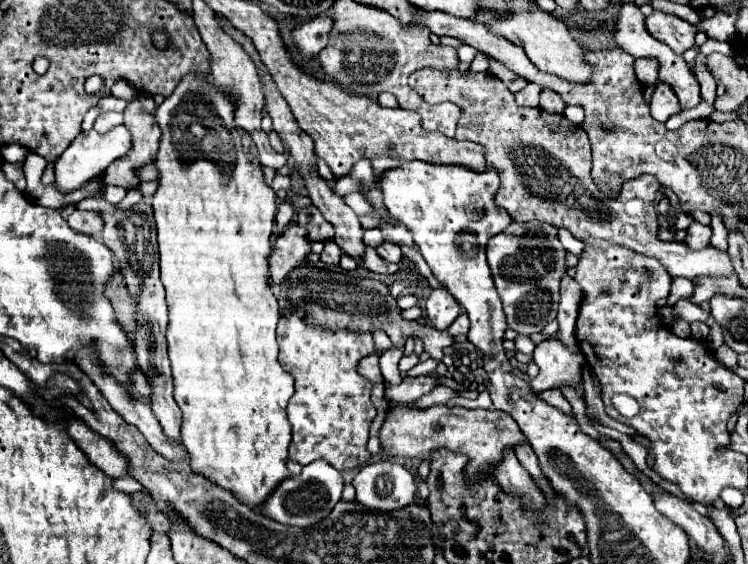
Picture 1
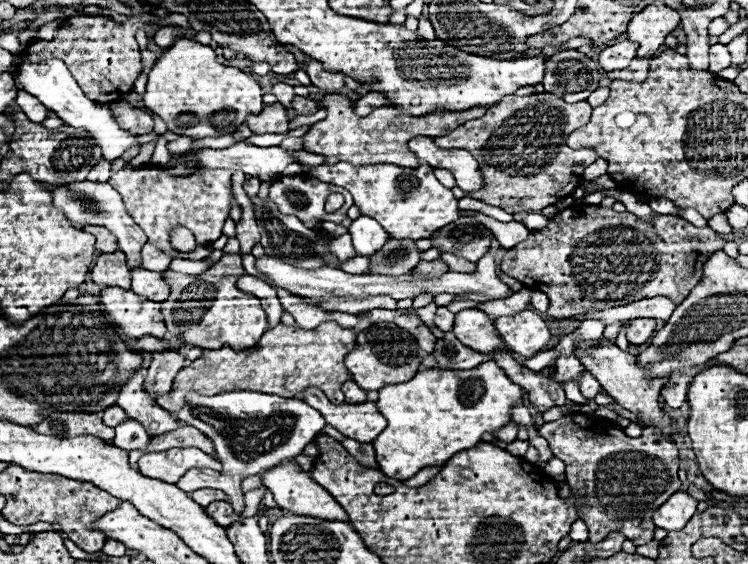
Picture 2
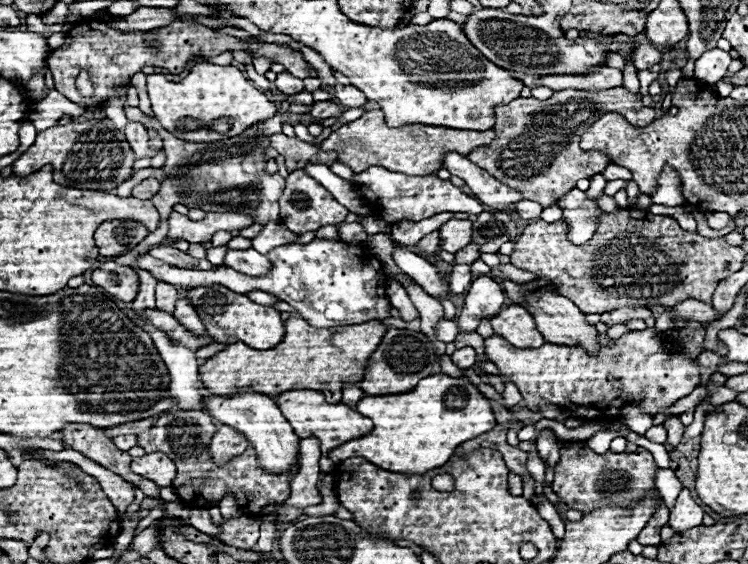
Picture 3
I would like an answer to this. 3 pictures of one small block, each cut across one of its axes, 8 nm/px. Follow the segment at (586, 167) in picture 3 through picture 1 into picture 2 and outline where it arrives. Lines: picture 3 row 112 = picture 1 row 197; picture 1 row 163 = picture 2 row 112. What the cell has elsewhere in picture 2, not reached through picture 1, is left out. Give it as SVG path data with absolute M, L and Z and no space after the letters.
M548 92L532 94L532 96L510 94L510 96L504 96L498 104L490 106L482 118L468 120L462 126L458 126L456 130L452 130L450 134L436 136L434 142L440 148L468 150L478 160L480 172L484 178L484 186L480 190L470 192L468 196L482 200L490 206L504 208L510 214L528 212L528 210L538 212L538 210L546 208L548 204L556 204L564 196L570 196L574 192L574 186L578 186L580 174L584 172L584 168L590 166L598 158L596 150L592 150L592 148L572 150L566 146L568 132L574 132L576 128L582 128L584 124L588 124L590 114L592 114L592 106L586 100L576 102L576 104L568 104L568 102L564 102L558 96L548 94Z

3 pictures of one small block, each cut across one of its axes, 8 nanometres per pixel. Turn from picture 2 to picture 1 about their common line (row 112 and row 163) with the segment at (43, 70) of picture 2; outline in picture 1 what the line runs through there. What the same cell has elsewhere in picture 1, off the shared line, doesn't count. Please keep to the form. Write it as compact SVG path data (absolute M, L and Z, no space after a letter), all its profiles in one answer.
M116 126L108 130L106 134L100 134L96 130L82 132L76 136L76 140L64 150L64 154L56 160L54 174L56 174L56 186L66 190L80 188L86 180L102 174L114 160L122 158L132 148L132 134L126 130L126 126Z

